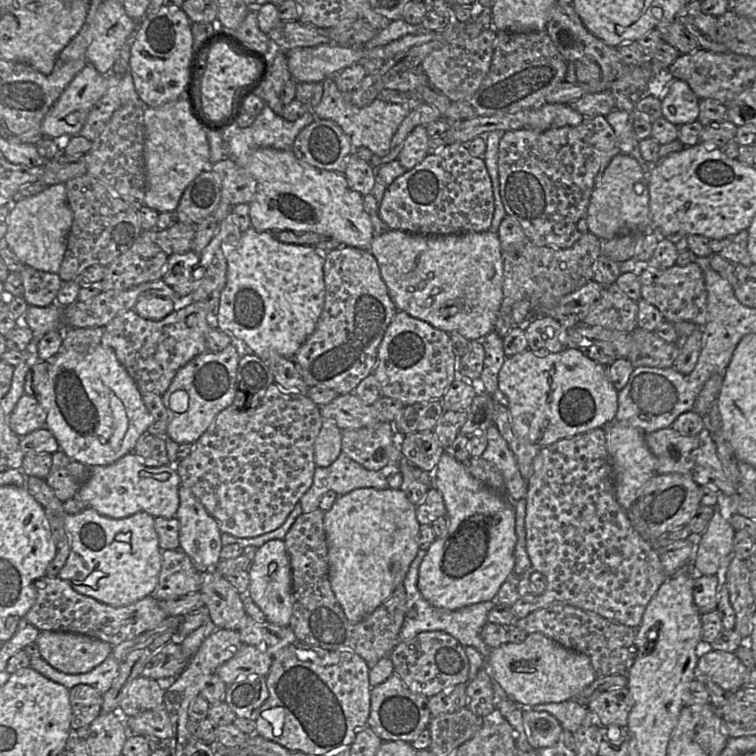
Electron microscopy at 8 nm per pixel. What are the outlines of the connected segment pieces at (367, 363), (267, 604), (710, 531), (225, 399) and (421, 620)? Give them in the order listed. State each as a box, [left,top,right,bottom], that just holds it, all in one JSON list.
[[291,246,398,395],[247,540,293,626],[694,504,735,575],[162,343,240,443],[398,549,496,659]]

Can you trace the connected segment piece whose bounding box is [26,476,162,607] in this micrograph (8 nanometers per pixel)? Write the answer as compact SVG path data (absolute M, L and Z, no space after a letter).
M29 476L26 488L44 509L50 509L63 520L69 536L70 553L58 574L60 579L76 592L113 607L126 606L153 595L162 567L153 516L141 511L126 518L112 519L89 507L71 515L64 511L63 502L45 480Z

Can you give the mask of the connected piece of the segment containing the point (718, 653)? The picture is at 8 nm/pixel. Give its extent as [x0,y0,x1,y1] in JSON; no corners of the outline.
[697,650,750,692]

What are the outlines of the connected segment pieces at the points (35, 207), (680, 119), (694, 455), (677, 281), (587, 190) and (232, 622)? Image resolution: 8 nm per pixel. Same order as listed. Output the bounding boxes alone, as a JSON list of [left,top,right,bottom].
[[4,183,73,273],[661,80,699,127],[645,427,739,496],[638,262,707,328],[498,116,620,247],[200,570,249,631]]

